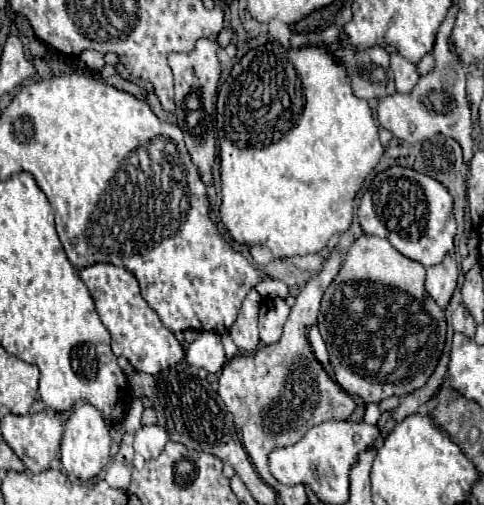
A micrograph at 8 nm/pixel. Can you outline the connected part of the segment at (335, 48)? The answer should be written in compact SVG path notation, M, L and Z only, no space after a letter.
M333 25L333 27L329 27L321 35L309 35L309 37L293 35L291 47L301 47L305 43L327 45L329 51L335 55L335 59L345 63L347 73L349 73L351 83L353 83L353 93L357 97L361 97L361 99L381 99L381 97L393 95L395 93L395 81L393 81L393 71L391 71L391 65L389 65L389 53L385 49L381 49L381 47L371 47L371 49L365 49L365 51L355 51L351 45L339 41L339 31L341 31L341 27Z

